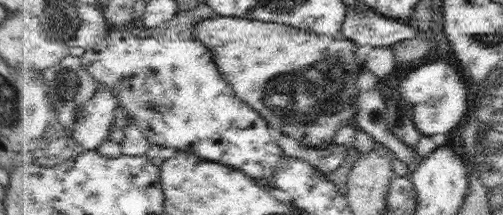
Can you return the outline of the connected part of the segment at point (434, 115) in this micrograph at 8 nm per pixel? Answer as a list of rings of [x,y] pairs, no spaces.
[[[441,60],[437,64],[427,64],[419,70],[409,73],[399,85],[403,98],[415,106],[415,122],[424,136],[446,134],[457,130],[463,114],[467,110],[467,84],[463,82],[464,73],[457,70],[451,62]]]

